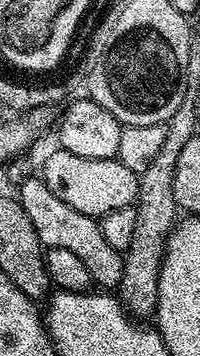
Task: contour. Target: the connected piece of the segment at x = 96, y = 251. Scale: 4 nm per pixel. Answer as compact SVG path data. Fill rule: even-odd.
M38 175L28 176L18 185L17 190L17 199L25 214L29 214L29 222L33 222L33 230L37 230L37 238L41 238L44 249L70 250L76 258L85 262L85 270L89 270L92 281L100 289L118 289L123 273L124 253L109 246L105 234L101 234L101 226L96 217L81 214L73 210L73 206L61 202L61 198L57 198L57 194L53 194L53 190L49 190L49 186L45 186L45 182Z

